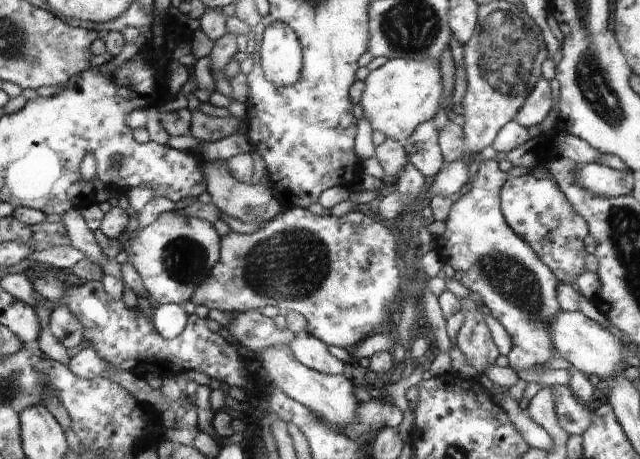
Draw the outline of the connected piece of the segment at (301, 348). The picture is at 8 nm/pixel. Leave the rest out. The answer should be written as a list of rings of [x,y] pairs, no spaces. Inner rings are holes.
[[[304,333],[295,336],[291,341],[290,349],[297,361],[311,369],[333,375],[345,371],[345,364],[329,352],[323,341],[313,335]]]

